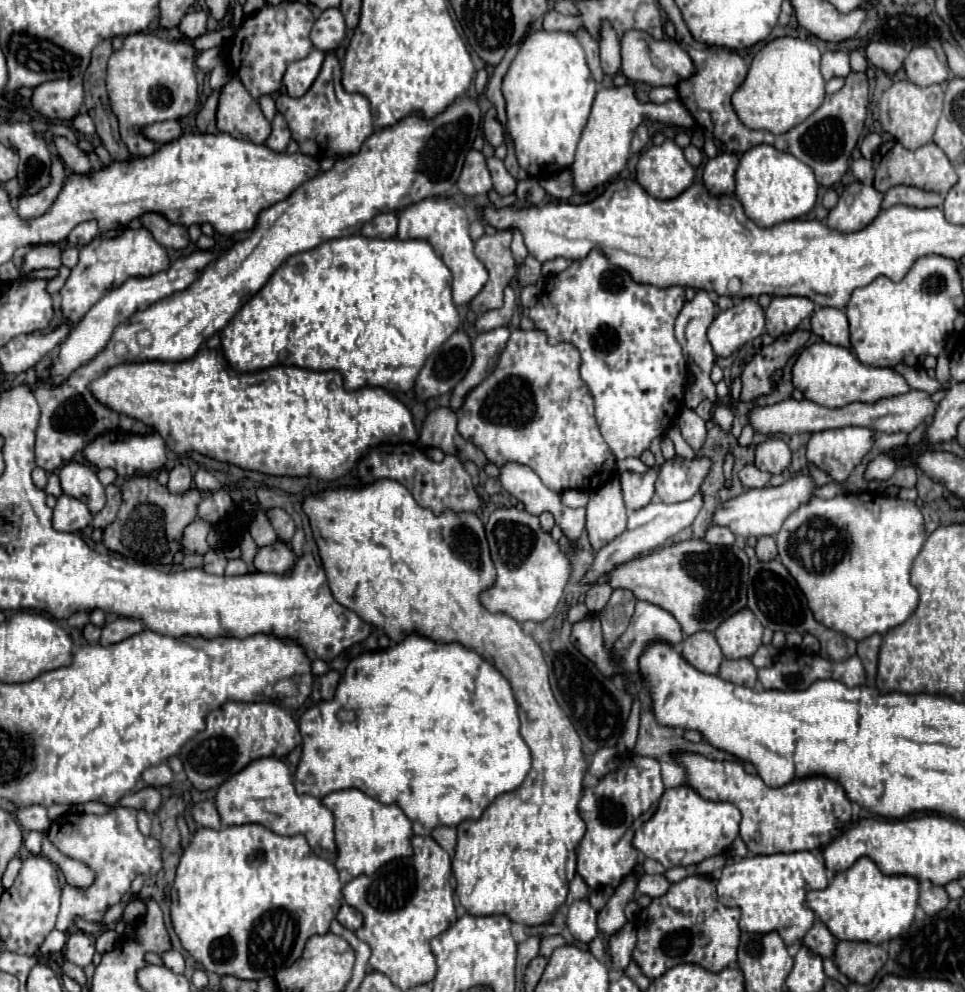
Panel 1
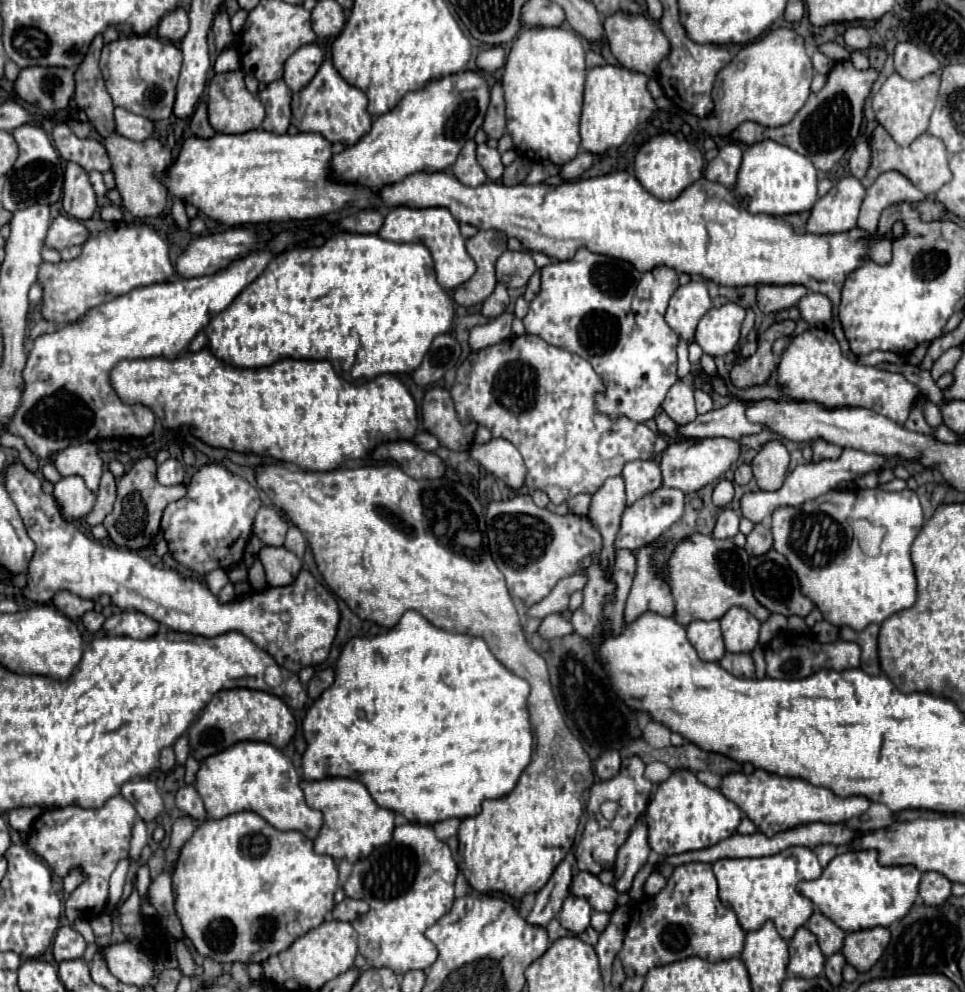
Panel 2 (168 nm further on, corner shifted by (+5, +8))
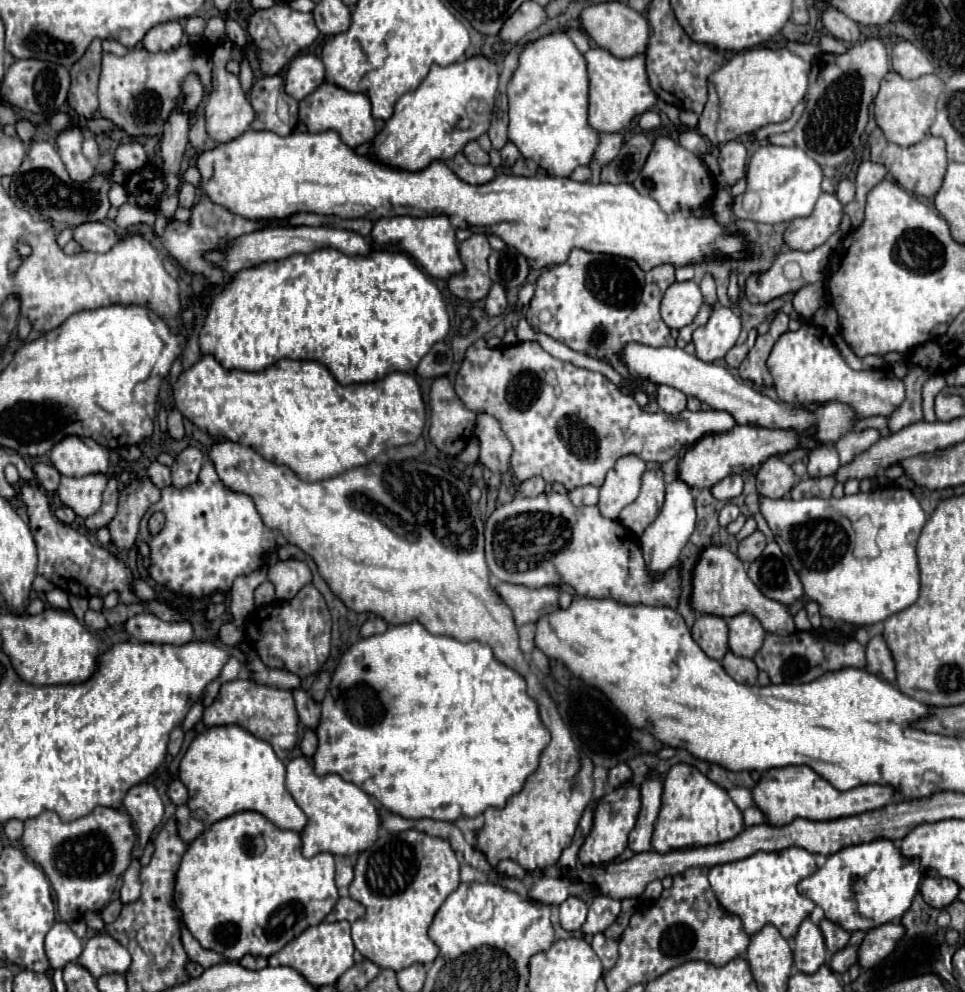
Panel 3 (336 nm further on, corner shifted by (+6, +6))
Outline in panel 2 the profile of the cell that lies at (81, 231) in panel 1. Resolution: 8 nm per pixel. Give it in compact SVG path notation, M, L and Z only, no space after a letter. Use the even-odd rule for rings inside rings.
M69 163L63 185L63 209L69 217L87 221L97 211L97 199L87 179L87 171L77 163Z

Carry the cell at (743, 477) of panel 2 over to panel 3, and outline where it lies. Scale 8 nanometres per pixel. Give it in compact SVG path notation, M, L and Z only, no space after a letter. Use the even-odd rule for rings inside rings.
M732 475L732 477L726 477L726 479L722 479L722 481L718 481L712 489L710 489L710 493L712 493L712 497L716 497L716 499L722 499L722 501L730 501L730 499L734 499L734 497L738 497L740 493L742 493L742 477L740 475Z

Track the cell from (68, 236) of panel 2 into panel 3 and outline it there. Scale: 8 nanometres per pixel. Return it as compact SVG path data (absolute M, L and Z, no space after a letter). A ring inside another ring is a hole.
M84 223L74 227L74 239L82 245L84 251L98 253L110 251L120 241L116 231L110 229L106 223Z

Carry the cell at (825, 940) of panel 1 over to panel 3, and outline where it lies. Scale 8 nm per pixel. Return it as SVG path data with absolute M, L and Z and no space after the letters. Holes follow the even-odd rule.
M824 919L824 921L820 923L820 929L822 929L822 933L824 933L828 953L836 953L836 951L840 951L840 949L846 947L846 943L848 943L848 939L850 939L850 933L844 931L840 925Z

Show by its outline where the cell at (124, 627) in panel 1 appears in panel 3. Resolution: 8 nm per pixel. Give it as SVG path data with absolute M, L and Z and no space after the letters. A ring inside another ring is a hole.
M142 613L126 621L126 631L148 643L172 643L172 645L186 645L194 639L194 631L190 621L162 621L154 613Z

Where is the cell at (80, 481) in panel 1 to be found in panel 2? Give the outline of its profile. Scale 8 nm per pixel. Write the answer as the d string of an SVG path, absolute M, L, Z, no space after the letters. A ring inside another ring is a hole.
M95 443L73 445L65 451L59 451L55 457L55 467L61 473L61 477L79 475L85 479L89 491L97 491L103 473L103 461L99 457L99 449Z

